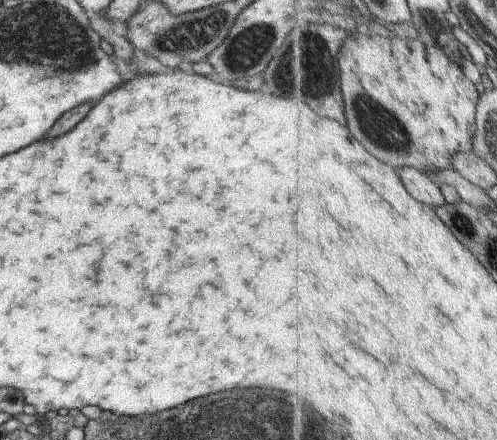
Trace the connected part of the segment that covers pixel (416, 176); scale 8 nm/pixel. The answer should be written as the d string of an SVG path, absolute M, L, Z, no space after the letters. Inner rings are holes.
M407 166L401 170L401 180L405 180L405 188L413 192L415 200L421 200L431 206L445 204L445 188L435 182L429 174L413 166Z

